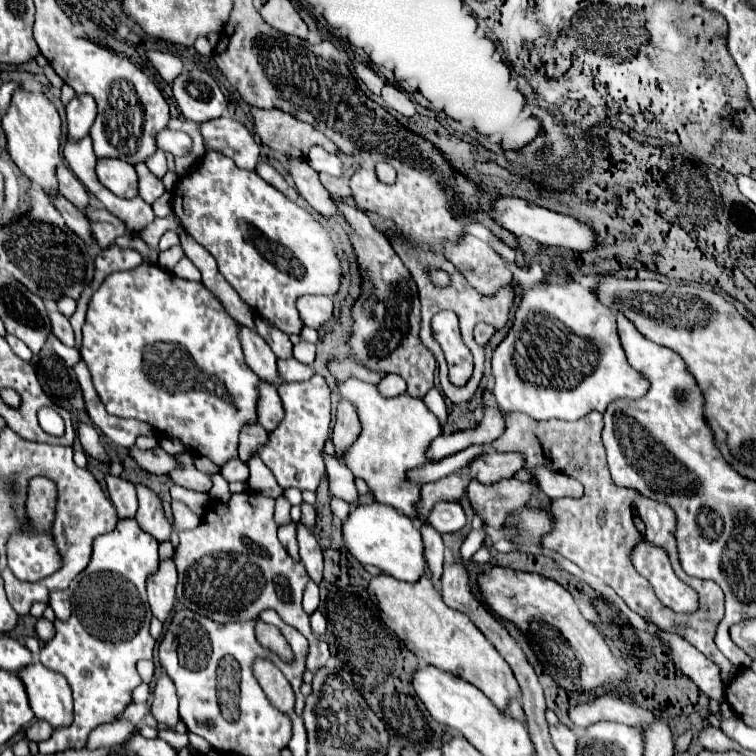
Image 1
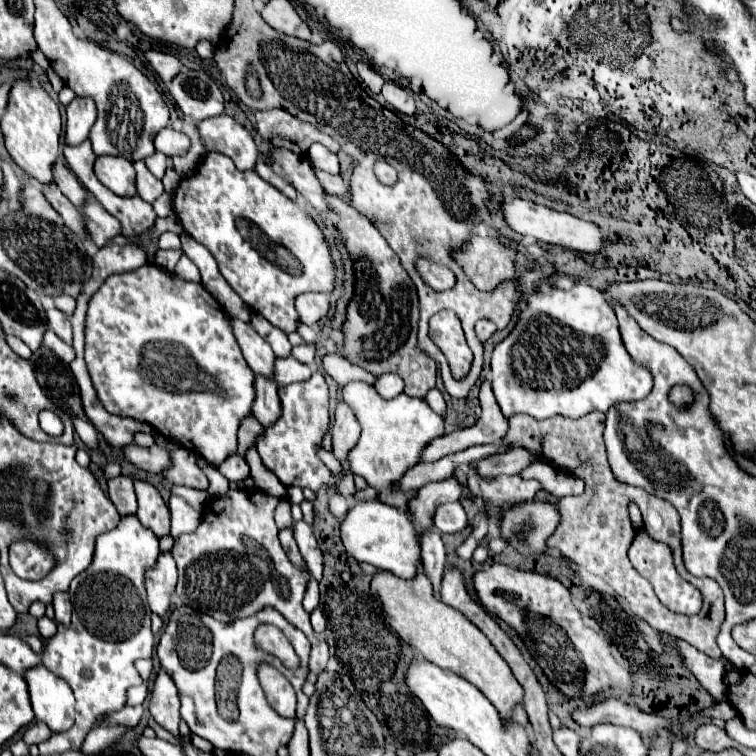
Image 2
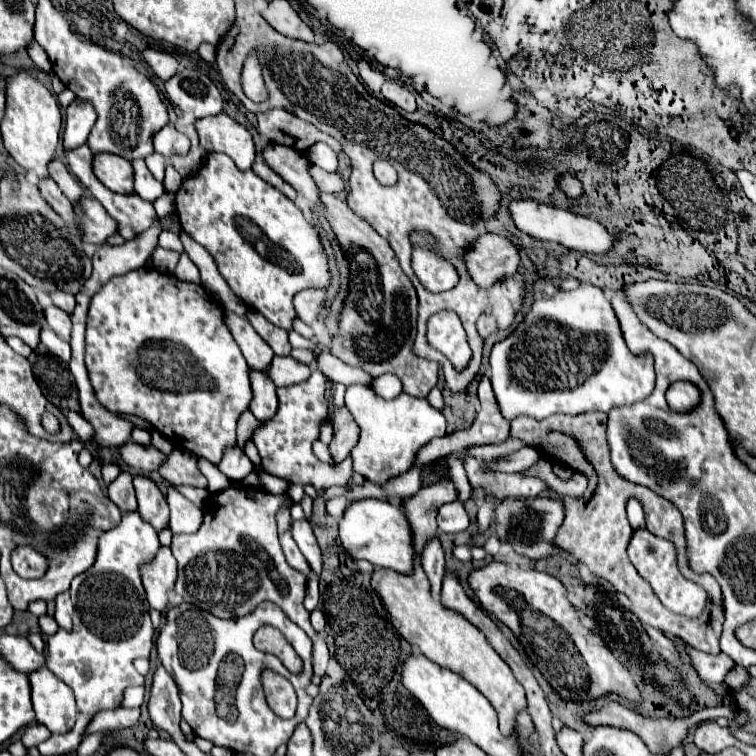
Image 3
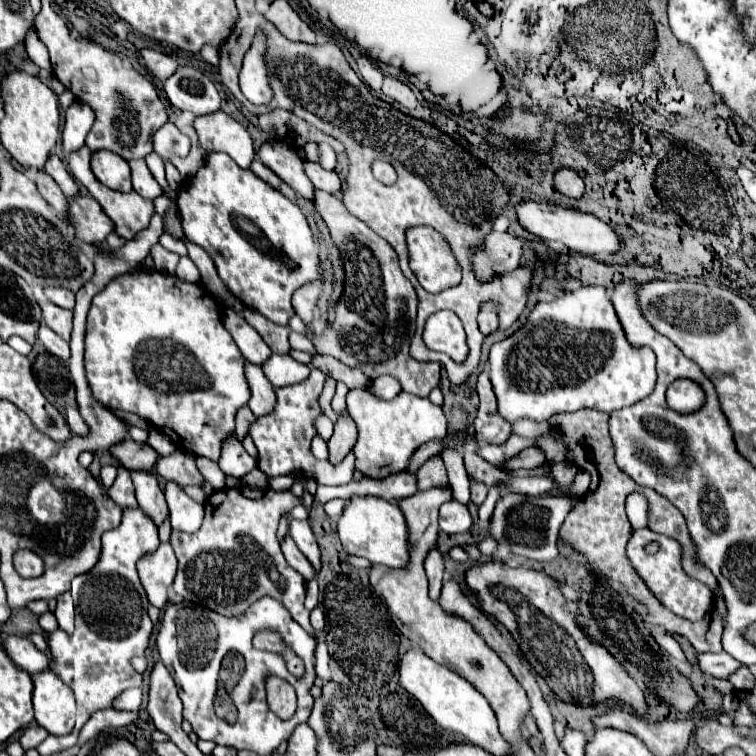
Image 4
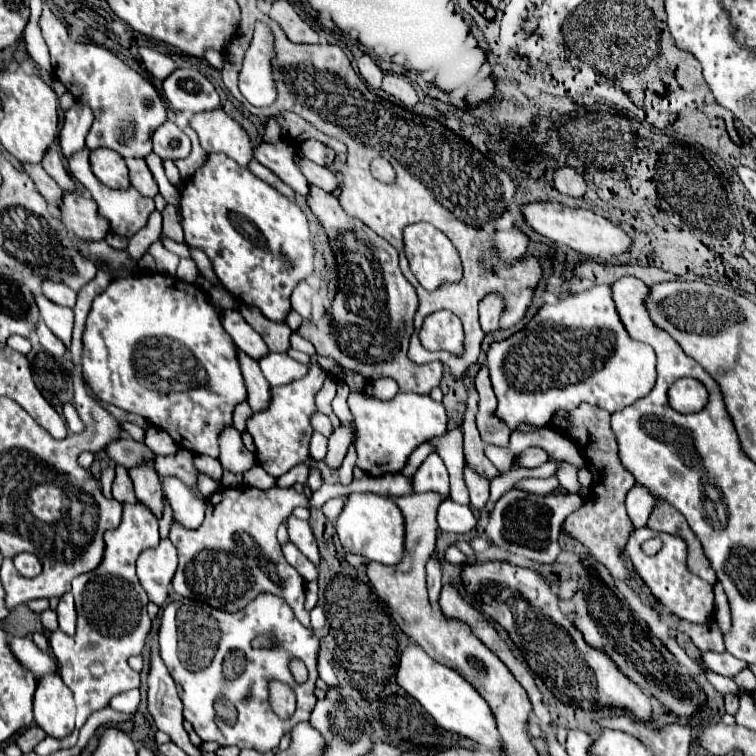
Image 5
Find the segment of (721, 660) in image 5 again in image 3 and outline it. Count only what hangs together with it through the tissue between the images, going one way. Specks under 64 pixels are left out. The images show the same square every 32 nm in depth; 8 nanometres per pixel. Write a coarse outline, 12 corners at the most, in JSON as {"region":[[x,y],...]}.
{"region":[[686,644],[700,680],[720,696],[724,676],[736,666],[726,654],[704,654]]}

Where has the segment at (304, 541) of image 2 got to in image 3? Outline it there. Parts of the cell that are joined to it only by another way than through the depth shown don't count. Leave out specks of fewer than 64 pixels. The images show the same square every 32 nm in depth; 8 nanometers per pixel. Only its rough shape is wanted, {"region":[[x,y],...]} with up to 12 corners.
{"region":[[306,520],[290,528],[310,570],[320,576],[322,556]]}

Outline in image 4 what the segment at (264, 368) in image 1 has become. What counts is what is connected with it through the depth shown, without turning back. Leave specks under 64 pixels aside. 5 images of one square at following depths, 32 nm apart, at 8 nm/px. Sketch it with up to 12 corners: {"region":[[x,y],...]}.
{"region":[[234,310],[222,322],[248,362],[262,366],[272,350]]}

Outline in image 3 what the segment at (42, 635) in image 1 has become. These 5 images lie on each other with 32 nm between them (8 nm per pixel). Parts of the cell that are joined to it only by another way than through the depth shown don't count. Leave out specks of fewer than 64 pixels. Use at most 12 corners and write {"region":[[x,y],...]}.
{"region":[[40,616],[40,632],[52,636],[58,630],[54,618]]}

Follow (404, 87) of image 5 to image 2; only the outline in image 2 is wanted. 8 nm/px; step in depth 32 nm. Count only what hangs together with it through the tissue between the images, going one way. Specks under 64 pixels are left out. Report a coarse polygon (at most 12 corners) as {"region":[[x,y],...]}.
{"region":[[394,82],[384,84],[382,96],[392,108],[412,116],[414,96]]}

